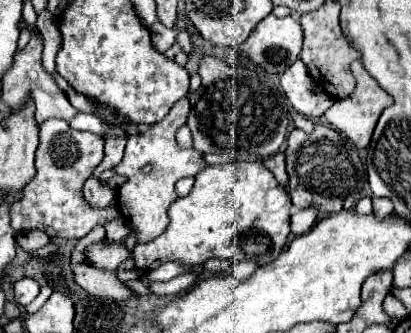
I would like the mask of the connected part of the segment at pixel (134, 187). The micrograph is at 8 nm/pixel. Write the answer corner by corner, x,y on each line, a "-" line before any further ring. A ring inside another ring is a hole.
182,97
180,101
176,101
176,105
162,121
154,123
144,133
128,137
124,161
116,167
116,173
124,173
128,177
128,181
118,189
118,209
120,213
124,213
126,219
130,219
136,243
148,243
164,233
170,221
168,207
178,197
174,191
176,181
182,177
192,177
206,167
204,155
200,151
182,149
176,143
176,131
186,123
188,113
190,113
190,101
188,97
-
146,163
152,165
152,173
142,173
142,167

